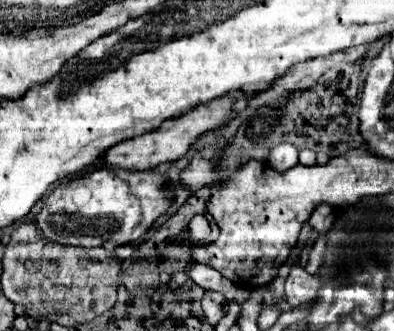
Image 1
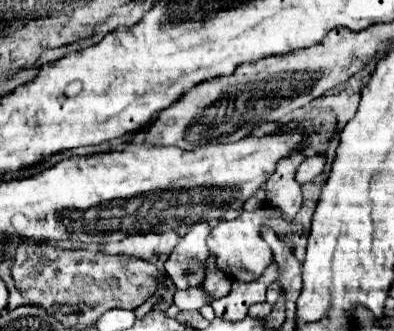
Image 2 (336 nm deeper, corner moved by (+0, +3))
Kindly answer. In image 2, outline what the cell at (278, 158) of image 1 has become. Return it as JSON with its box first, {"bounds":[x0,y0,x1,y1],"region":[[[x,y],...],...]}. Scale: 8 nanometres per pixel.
{"bounds":[296,154,324,184],"region":[[[316,154],[316,156],[306,158],[306,160],[300,164],[298,172],[296,172],[296,182],[298,182],[298,184],[312,182],[314,176],[318,176],[318,174],[322,172],[322,168],[324,168],[324,156],[322,156],[322,154]]]}

